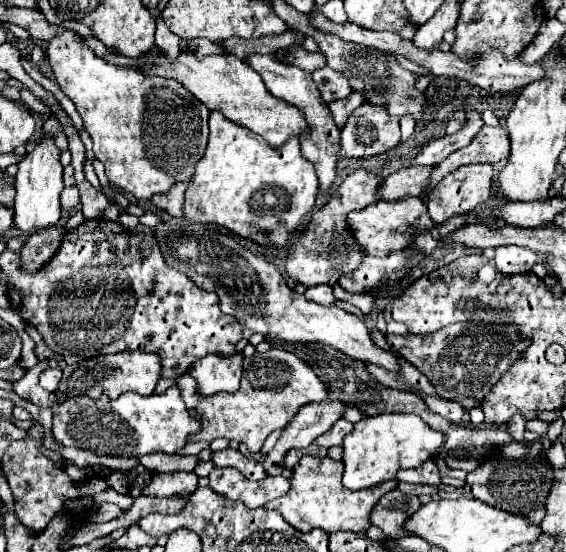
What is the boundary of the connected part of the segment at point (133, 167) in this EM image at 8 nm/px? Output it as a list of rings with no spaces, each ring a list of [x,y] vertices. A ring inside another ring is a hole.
[[[60,33],[46,47],[46,57],[56,75],[56,83],[66,97],[76,105],[84,121],[84,129],[94,141],[94,155],[106,167],[112,183],[132,193],[136,199],[150,199],[164,195],[168,189],[192,177],[198,161],[202,159],[208,143],[208,115],[210,111],[178,81],[166,77],[148,77],[132,67],[116,67],[94,55],[74,33]]]

